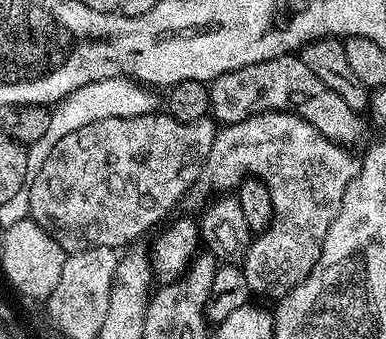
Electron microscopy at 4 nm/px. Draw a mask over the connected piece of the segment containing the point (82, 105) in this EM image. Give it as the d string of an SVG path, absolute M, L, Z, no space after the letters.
M113 77L112 79L100 79L96 83L88 83L76 91L72 91L61 101L61 108L66 108L62 114L55 116L50 123L50 129L37 143L29 146L26 158L28 167L26 173L39 173L40 167L44 167L44 159L56 147L56 143L64 135L76 131L90 123L90 117L102 119L102 113L118 113L116 119L132 119L136 115L148 115L155 112L160 105L160 97L157 92L151 91L141 81L131 81L128 77Z

